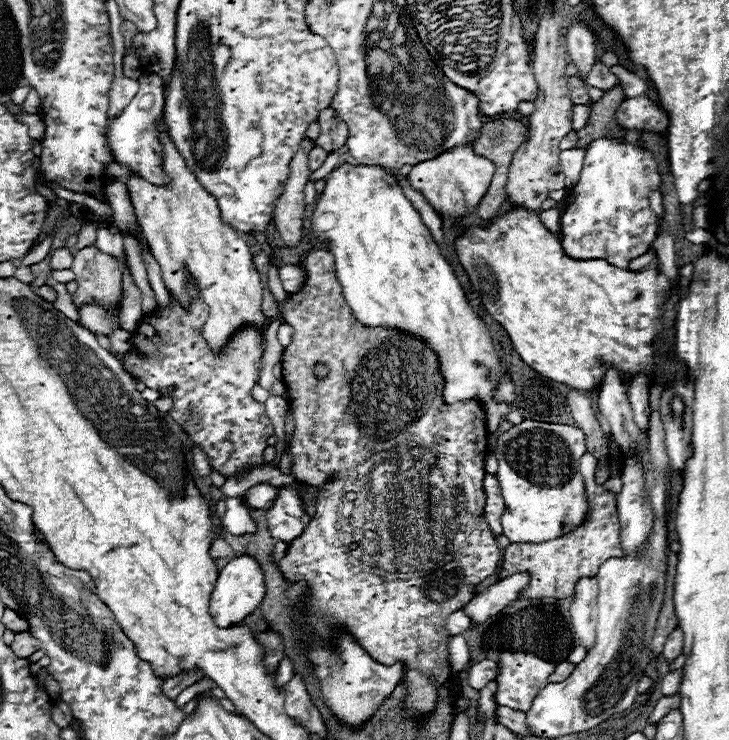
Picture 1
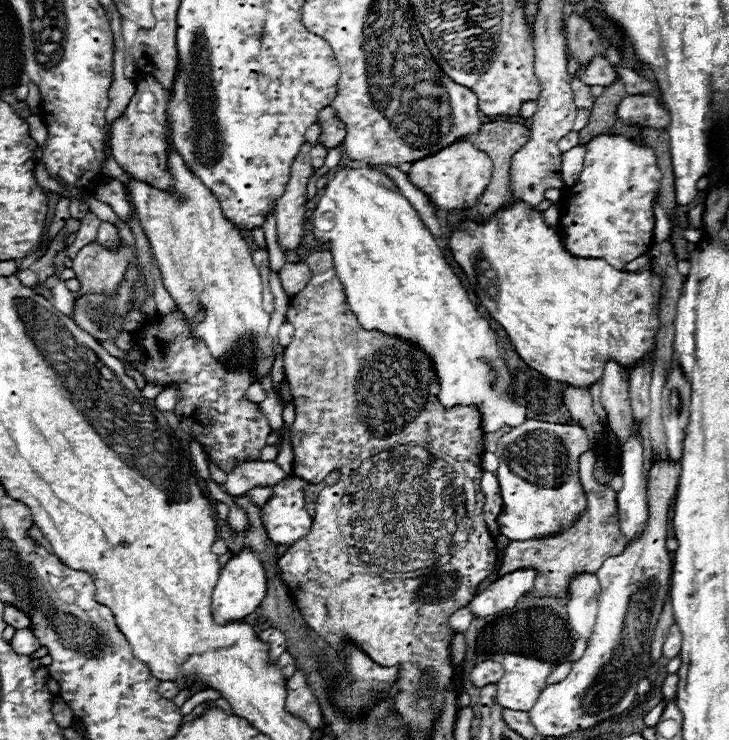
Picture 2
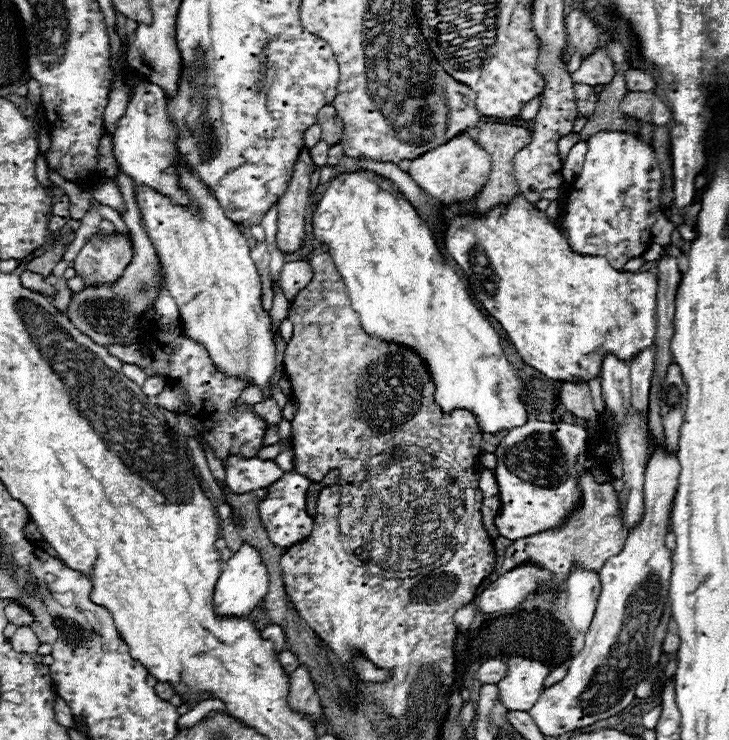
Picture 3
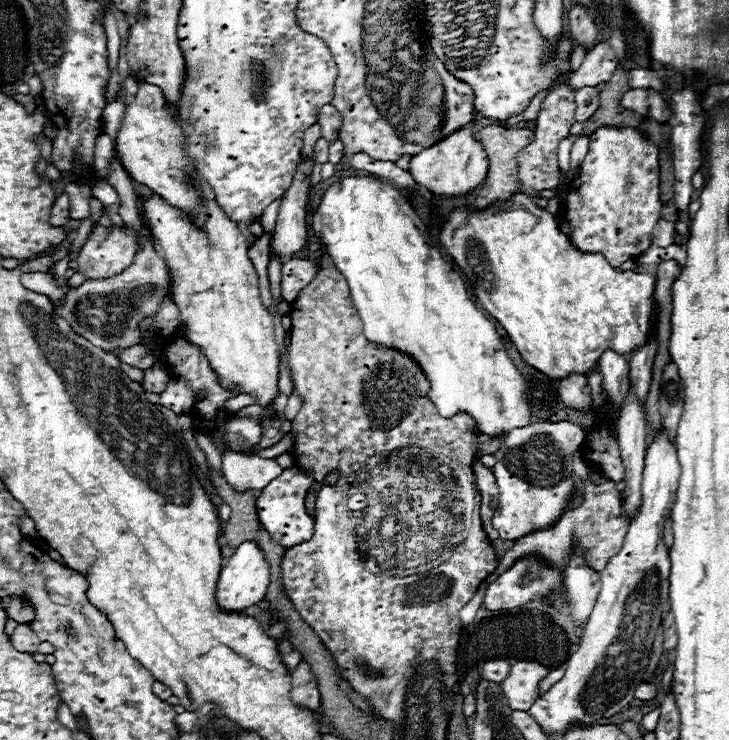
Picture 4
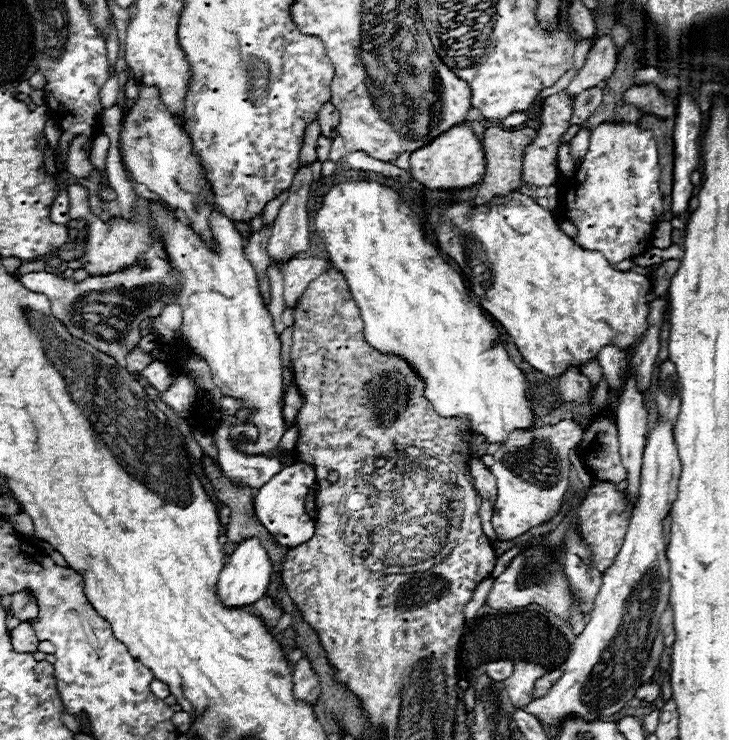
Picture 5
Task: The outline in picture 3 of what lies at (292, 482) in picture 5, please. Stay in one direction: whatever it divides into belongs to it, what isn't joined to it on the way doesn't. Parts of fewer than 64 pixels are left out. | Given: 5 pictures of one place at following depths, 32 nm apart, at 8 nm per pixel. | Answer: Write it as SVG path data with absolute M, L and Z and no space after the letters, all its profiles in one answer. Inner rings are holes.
M286 472L278 482L268 486L268 496L264 502L260 502L260 520L266 526L266 532L270 540L278 546L290 548L292 544L304 540L312 532L312 518L306 512L306 490L312 482L300 474Z

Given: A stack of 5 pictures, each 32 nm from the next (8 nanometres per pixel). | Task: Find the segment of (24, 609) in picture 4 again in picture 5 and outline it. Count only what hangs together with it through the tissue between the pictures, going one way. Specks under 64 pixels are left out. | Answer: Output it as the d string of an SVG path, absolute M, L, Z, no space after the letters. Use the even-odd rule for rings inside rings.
M28 592L8 596L8 606L10 606L14 618L18 618L20 622L34 620L38 616L38 606L36 606L34 598Z

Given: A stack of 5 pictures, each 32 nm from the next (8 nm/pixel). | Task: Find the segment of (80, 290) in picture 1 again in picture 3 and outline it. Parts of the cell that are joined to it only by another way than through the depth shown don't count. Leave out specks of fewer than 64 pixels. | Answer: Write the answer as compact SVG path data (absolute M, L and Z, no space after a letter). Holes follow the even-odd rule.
M116 234L114 238L92 238L76 256L74 270L84 280L84 286L112 284L132 262L132 244Z

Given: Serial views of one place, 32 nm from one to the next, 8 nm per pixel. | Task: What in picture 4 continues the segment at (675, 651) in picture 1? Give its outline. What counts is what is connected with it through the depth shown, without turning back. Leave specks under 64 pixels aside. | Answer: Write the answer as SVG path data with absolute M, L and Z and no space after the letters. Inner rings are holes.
M668 612L664 616L664 650L674 650L678 644L678 634L674 630L674 618Z

